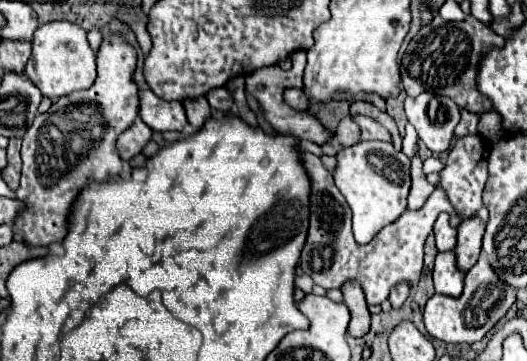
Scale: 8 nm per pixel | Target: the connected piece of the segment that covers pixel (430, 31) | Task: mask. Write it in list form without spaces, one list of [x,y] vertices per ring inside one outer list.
[[[435,16],[417,32],[401,58],[401,80],[407,96],[433,92],[451,98],[459,108],[475,114],[493,110],[491,100],[485,98],[475,86],[475,72],[479,72],[479,58],[483,58],[491,46],[503,46],[503,40],[503,36],[495,34],[473,16],[467,16],[463,22],[447,22],[441,16]]]

